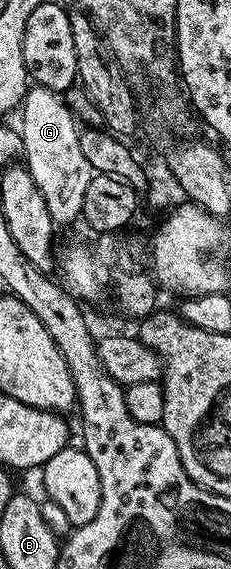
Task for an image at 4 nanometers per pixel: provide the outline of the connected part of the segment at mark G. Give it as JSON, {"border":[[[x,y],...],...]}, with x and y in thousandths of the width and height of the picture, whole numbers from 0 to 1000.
{"border":[[[152,151],[100,170],[95,197],[91,274],[143,320],[160,320],[160,334],[177,334],[177,348],[195,348],[195,362],[212,362],[212,376],[255,397],[338,388],[359,376],[368,334],[385,334],[403,297],[351,264],[346,227],[325,225],[333,211],[294,178],[251,162]]]}

